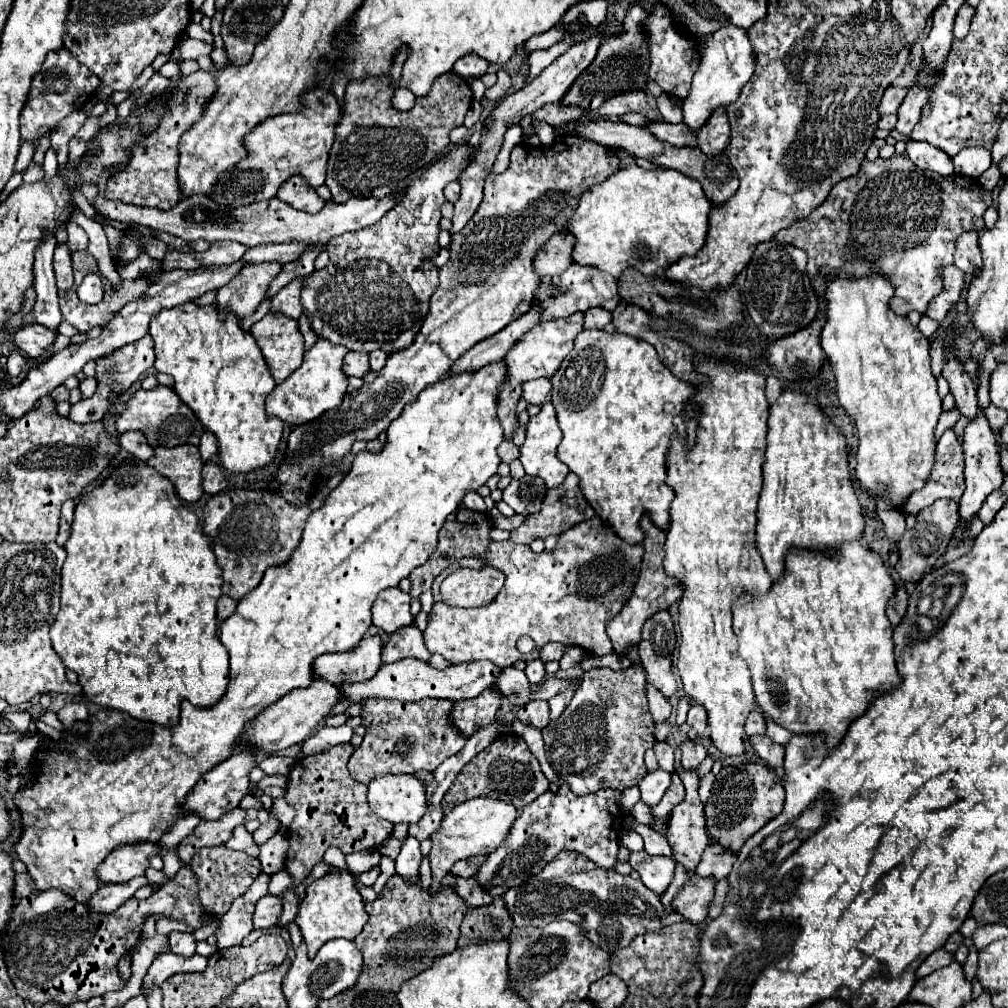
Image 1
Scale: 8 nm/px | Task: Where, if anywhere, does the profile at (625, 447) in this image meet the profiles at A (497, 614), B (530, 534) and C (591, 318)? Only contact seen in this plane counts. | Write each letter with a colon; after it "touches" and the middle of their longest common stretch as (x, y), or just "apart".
A: touches (615, 532)
B: touches (582, 493)
C: touches (592, 330)

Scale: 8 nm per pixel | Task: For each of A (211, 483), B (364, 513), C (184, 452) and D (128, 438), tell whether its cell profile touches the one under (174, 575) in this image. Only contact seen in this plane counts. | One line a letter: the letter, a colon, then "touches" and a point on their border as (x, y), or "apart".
A: apart
B: touches (183, 700)
C: touches (166, 479)
D: touches (138, 459)

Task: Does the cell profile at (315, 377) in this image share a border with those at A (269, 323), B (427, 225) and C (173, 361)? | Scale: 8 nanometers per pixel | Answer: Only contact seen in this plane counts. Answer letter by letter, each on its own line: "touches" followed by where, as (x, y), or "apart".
A: touches (294, 371)
B: touches (334, 343)
C: touches (265, 410)

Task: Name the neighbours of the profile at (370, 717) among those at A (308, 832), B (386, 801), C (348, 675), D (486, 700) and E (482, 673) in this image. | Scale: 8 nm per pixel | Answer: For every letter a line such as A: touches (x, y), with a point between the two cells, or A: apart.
A: touches (349, 772)
B: touches (392, 774)
C: apart
D: touches (453, 726)
E: touches (408, 701)

